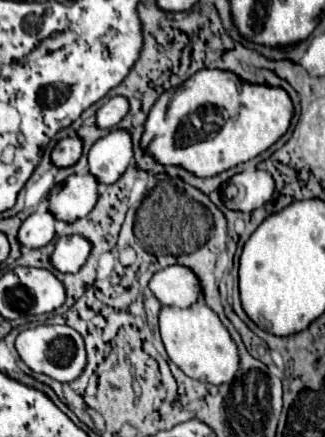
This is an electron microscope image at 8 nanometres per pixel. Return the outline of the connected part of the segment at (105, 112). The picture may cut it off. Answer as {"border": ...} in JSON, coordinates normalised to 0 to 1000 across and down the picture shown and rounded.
{"border":[[[354,220],[354,224],[335,224],[292,261],[298,270],[298,293],[311,297],[342,297],[354,293],[372,270],[391,261],[391,229],[378,220]]]}

